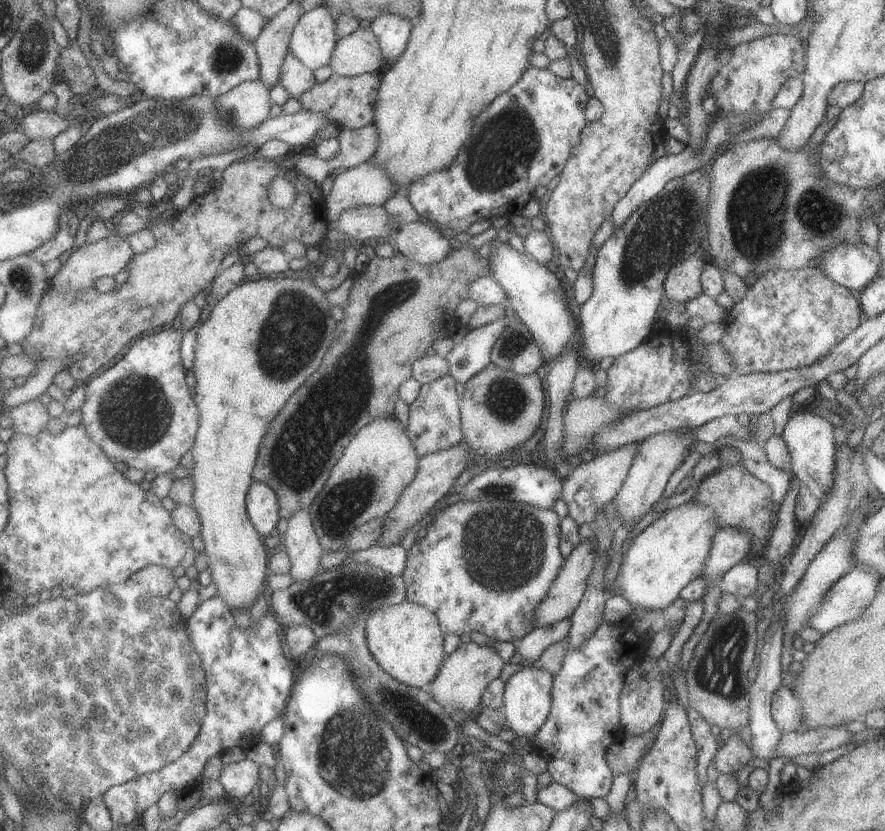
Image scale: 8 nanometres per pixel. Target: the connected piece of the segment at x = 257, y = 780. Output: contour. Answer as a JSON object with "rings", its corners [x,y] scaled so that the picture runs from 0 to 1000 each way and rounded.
{"rings":[[[284,913],[254,922],[249,939],[256,948],[259,959],[271,965],[276,964],[280,955],[285,955],[292,943],[298,945],[295,922]]]}

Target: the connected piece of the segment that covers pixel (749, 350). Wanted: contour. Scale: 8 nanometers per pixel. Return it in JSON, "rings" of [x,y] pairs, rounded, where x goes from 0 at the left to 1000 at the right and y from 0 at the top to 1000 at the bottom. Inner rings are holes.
{"rings":[[[924,321],[907,324],[869,325],[844,349],[844,355],[821,374],[817,390],[819,401],[814,407],[815,416],[831,439],[831,450],[878,449],[905,444],[931,431],[960,400],[975,386],[975,375],[969,353],[945,342]]]}

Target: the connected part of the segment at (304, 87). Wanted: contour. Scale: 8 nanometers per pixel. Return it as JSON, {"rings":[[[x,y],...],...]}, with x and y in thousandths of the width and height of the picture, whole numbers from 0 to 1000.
{"rings":[[[330,59],[319,81],[318,99],[336,119],[359,101],[354,84]]]}

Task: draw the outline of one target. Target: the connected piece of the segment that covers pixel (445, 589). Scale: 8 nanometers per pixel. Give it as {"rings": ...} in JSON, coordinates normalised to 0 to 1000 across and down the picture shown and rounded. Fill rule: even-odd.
{"rings":[[[519,602],[497,614],[484,632],[482,644],[462,662],[462,680],[456,691],[463,705],[462,722],[493,736],[506,764],[544,761],[556,769],[584,775],[603,758],[605,740],[623,716],[641,677],[635,667],[635,649],[636,623],[625,613],[571,602]]]}

